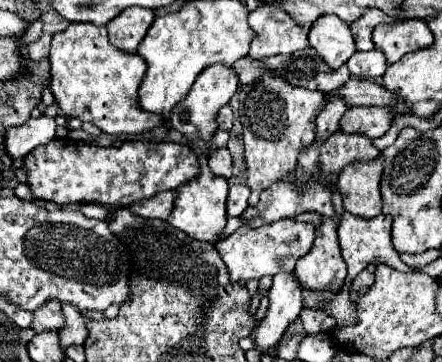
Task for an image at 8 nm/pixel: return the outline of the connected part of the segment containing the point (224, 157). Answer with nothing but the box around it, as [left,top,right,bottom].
[209,148,231,178]

